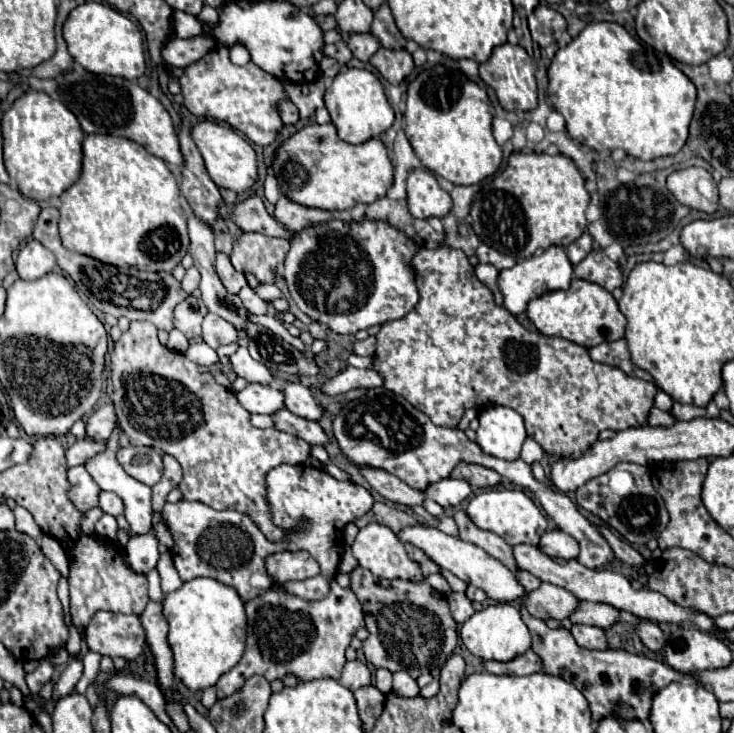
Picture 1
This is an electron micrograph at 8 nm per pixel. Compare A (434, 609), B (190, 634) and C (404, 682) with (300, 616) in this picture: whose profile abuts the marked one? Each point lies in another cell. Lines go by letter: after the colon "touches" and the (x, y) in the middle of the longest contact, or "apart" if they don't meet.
A: touches (360, 604)
B: touches (245, 645)
C: apart

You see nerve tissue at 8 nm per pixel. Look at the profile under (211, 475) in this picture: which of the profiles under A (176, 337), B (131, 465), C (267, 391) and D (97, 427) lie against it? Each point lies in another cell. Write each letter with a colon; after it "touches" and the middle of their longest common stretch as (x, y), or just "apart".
A: touches (174, 350)
B: touches (143, 445)
C: touches (242, 405)
D: touches (113, 407)

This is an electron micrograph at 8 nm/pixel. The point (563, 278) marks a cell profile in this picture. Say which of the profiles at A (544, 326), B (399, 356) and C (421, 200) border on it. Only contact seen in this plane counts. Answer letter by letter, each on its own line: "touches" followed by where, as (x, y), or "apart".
A: touches (548, 292)
B: touches (510, 312)
C: apart

